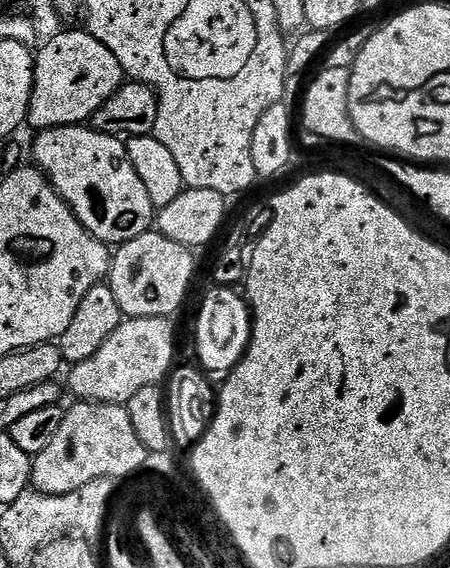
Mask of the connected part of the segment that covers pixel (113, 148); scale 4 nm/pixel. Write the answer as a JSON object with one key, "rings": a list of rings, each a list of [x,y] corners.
{"rings":[[[87,124],[41,129],[32,143],[31,160],[74,211],[82,227],[105,245],[122,246],[153,228],[150,195],[142,179],[138,179],[128,146],[121,138],[99,133]]]}

